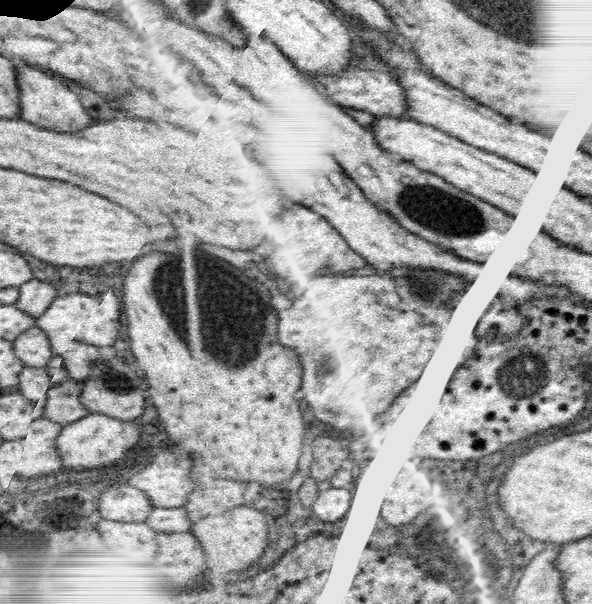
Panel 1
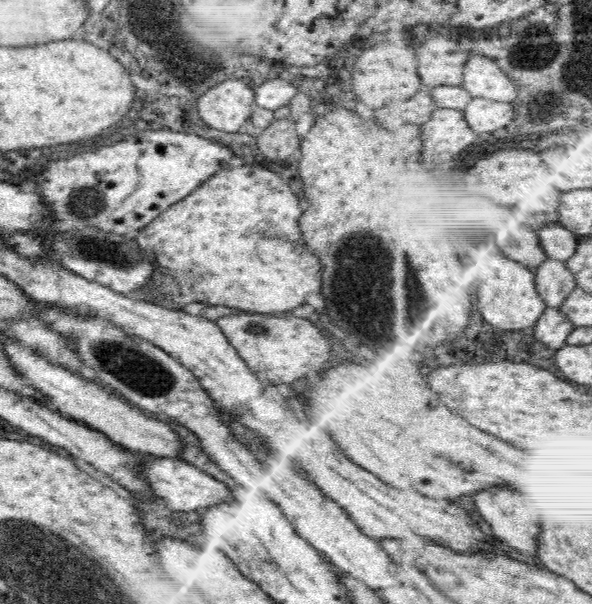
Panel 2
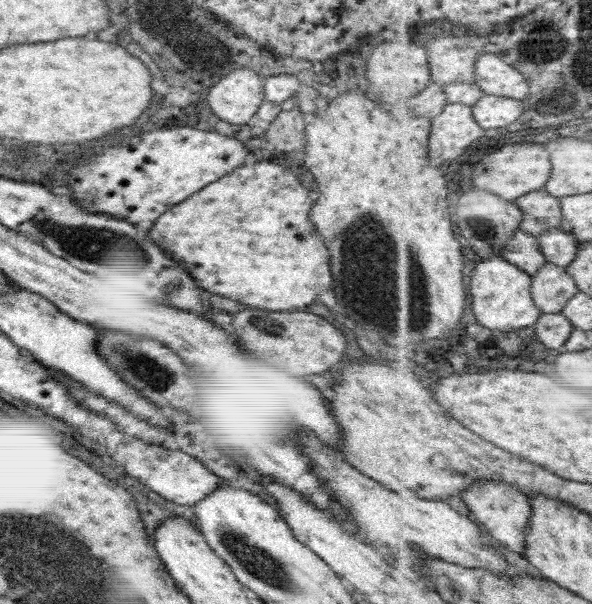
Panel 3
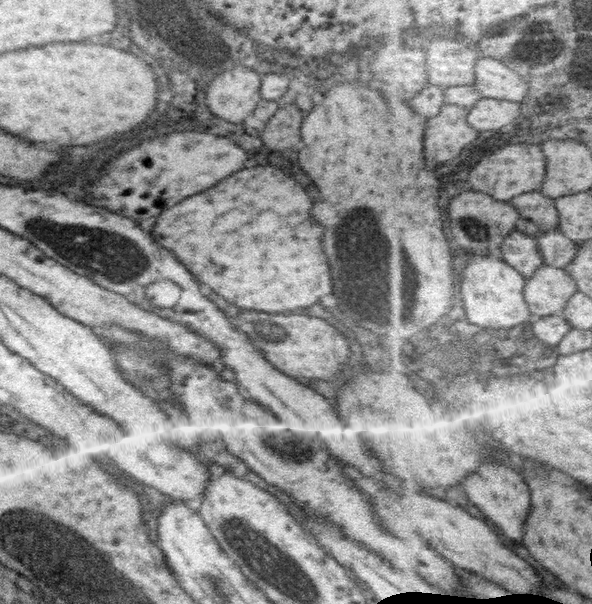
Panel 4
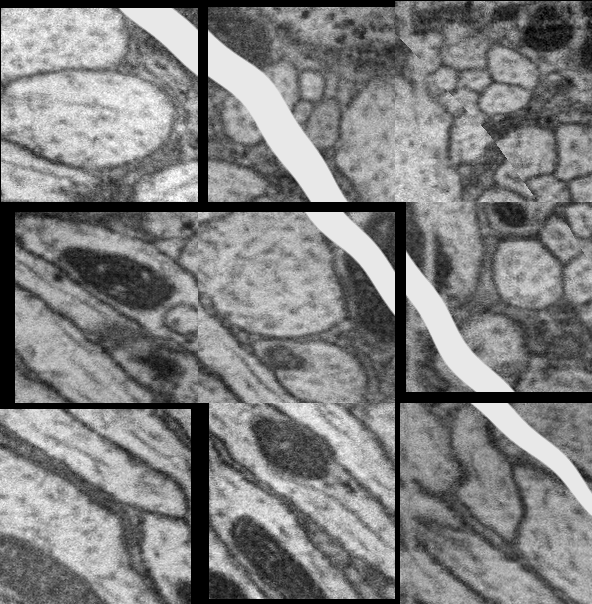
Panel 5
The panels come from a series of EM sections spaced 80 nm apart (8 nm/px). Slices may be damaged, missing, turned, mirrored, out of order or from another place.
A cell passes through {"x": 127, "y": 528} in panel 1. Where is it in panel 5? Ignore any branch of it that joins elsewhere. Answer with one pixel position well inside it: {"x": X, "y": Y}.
{"x": 508, "y": 66}

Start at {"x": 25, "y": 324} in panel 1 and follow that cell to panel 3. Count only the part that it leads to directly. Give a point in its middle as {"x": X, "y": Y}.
{"x": 585, "y": 312}

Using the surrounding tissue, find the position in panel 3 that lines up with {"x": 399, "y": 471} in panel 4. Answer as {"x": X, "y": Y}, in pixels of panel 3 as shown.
{"x": 392, "y": 472}

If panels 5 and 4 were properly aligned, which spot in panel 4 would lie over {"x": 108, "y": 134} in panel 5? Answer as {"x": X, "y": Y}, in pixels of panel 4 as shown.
{"x": 104, "y": 110}

